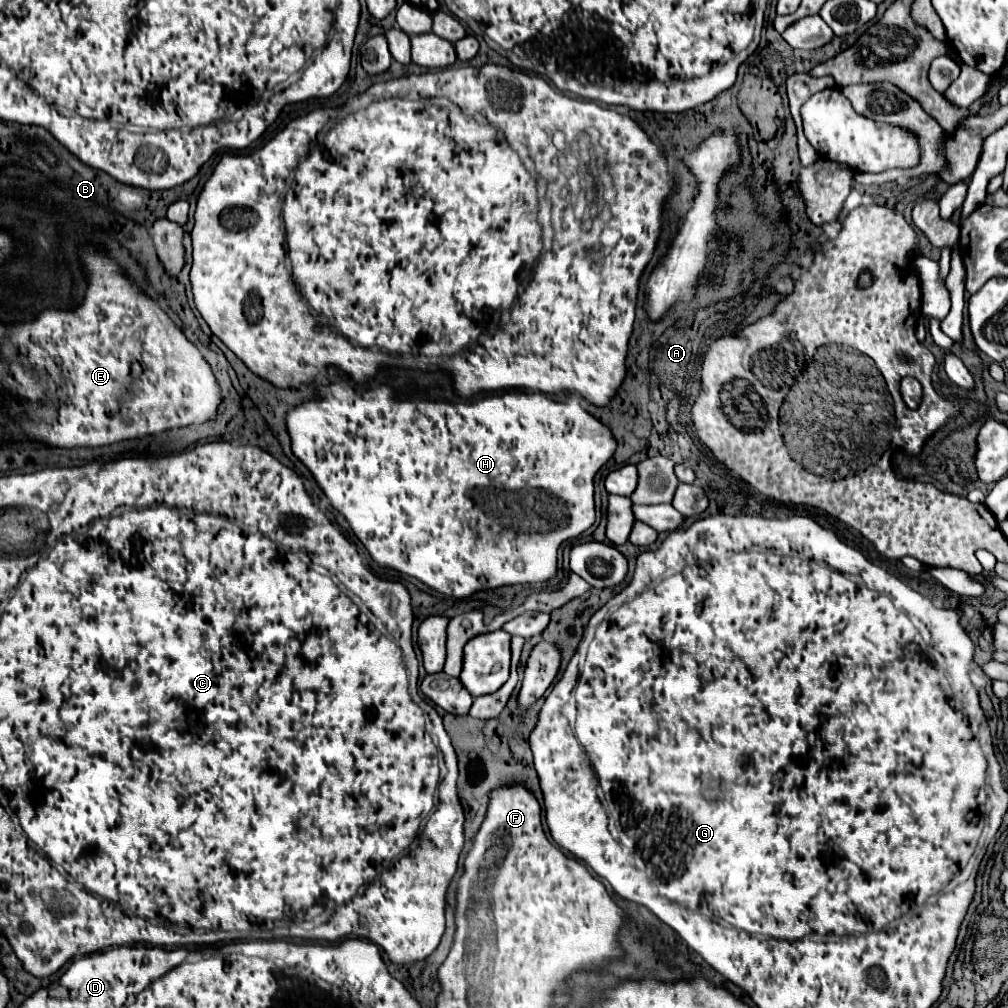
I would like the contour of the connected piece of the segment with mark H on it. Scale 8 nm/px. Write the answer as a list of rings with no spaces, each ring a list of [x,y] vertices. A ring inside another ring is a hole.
[[[334,383],[322,399],[288,413],[286,425],[294,455],[310,469],[372,559],[458,599],[480,589],[542,583],[554,577],[560,543],[578,537],[594,523],[592,479],[616,449],[610,429],[588,415],[580,399],[568,397],[562,403],[544,393],[522,391],[478,401],[434,403],[398,401],[386,385],[356,393],[352,387]]]

